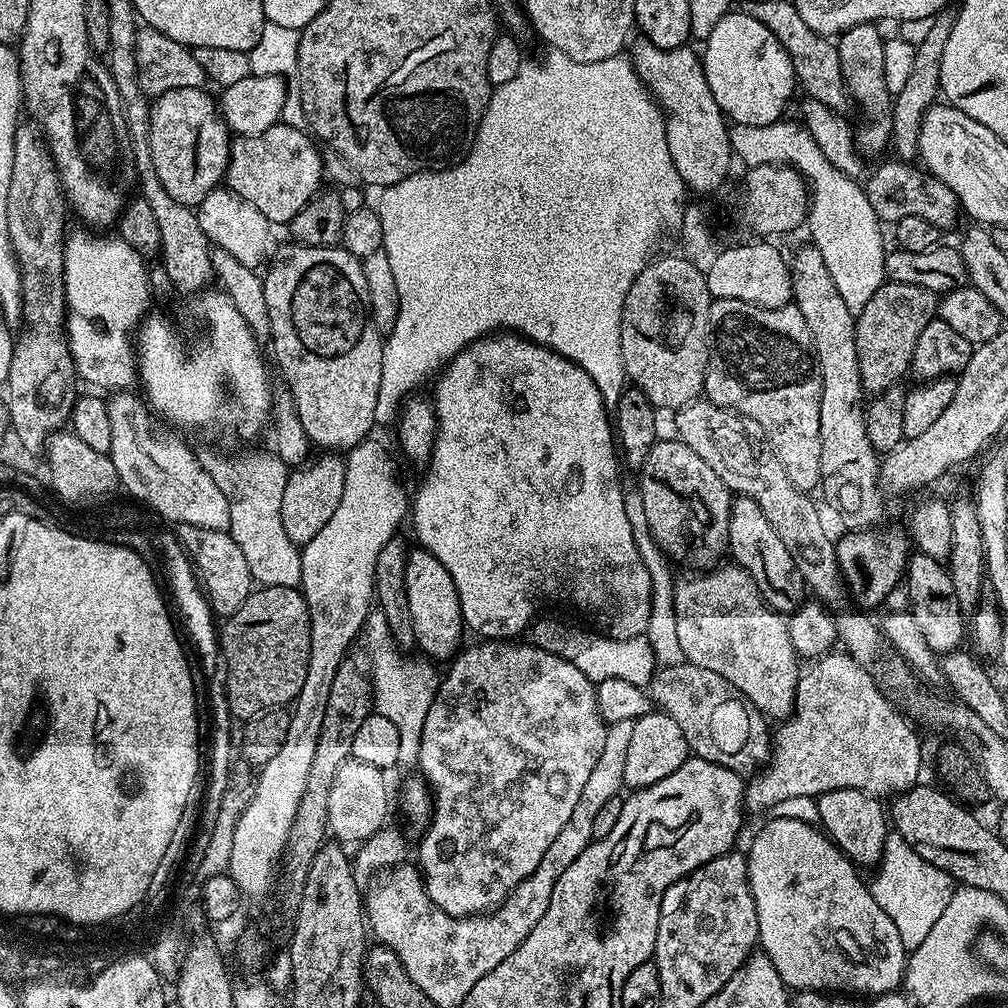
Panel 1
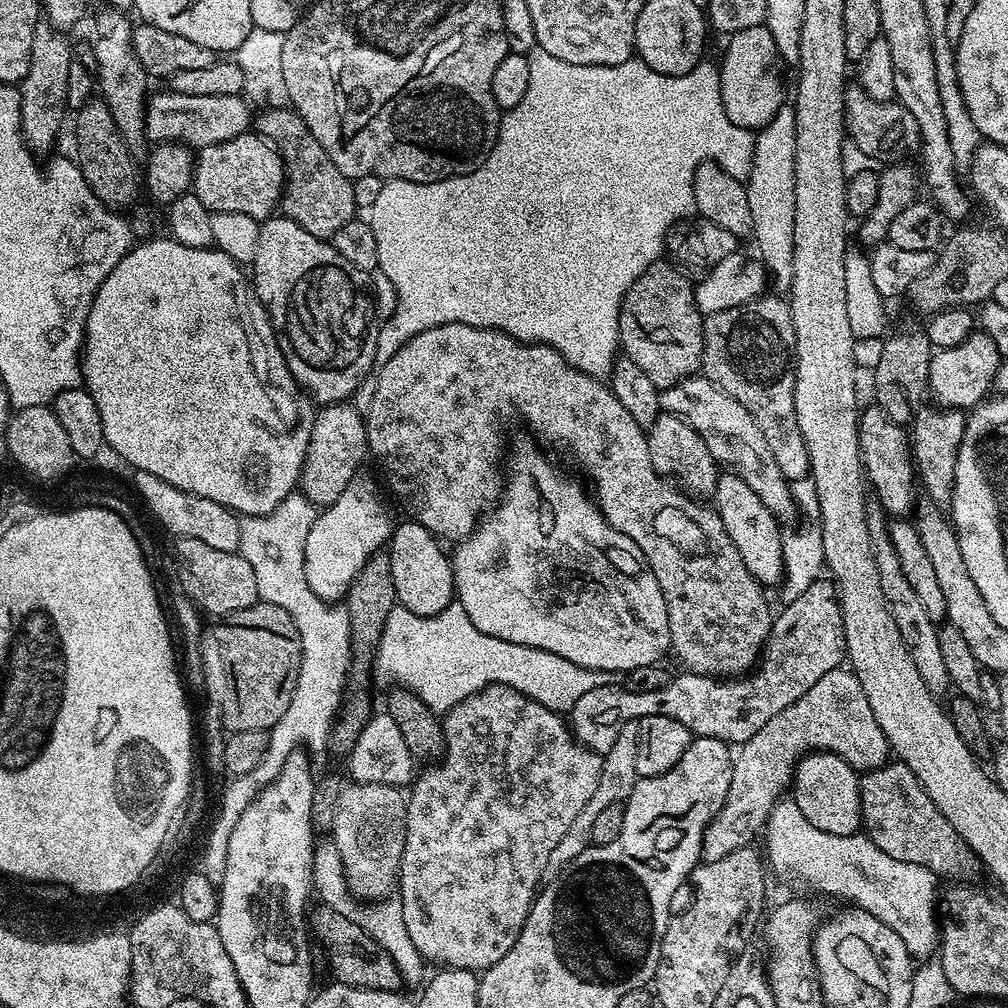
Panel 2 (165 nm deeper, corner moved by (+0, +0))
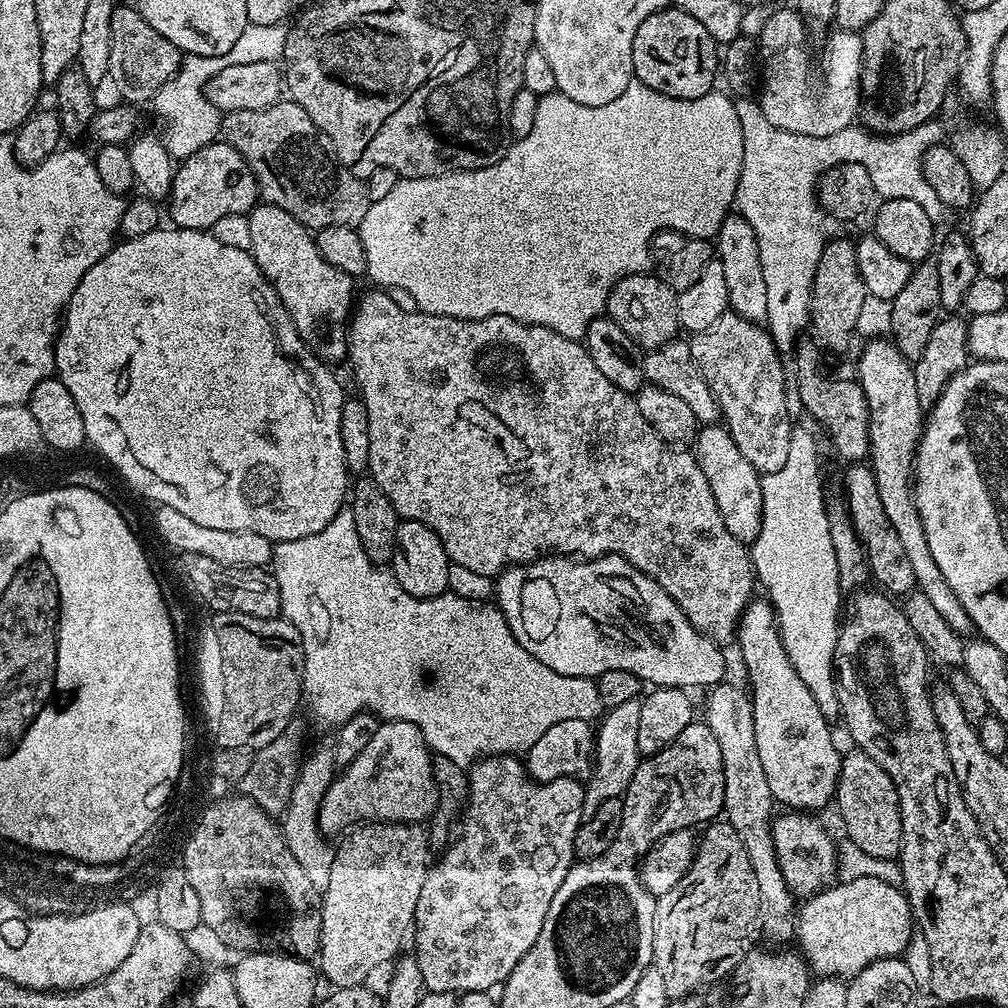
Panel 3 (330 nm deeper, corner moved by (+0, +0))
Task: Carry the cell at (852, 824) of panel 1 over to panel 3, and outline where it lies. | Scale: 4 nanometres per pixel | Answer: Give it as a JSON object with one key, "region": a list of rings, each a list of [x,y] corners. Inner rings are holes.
{"region":[[[767,599],[748,601],[734,640],[740,643],[740,656],[748,671],[754,737],[773,801],[781,800],[792,810],[816,810],[812,808],[824,808],[827,804],[829,807],[836,794],[842,752],[832,741],[829,717],[822,714],[814,694],[798,678],[796,667],[782,646],[776,610]]]}

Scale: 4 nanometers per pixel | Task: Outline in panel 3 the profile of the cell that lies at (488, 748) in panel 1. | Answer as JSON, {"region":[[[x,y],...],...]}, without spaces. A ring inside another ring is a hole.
{"region":[[[512,754],[502,756],[485,756],[471,765],[468,775],[467,801],[463,806],[462,815],[458,820],[460,833],[455,833],[454,839],[439,853],[440,861],[433,863],[428,869],[418,904],[412,915],[414,936],[416,932],[416,951],[414,957],[421,970],[422,982],[428,992],[451,992],[463,994],[466,992],[488,992],[492,987],[503,985],[504,981],[514,970],[514,966],[534,946],[539,931],[542,930],[542,922],[546,920],[546,910],[550,908],[550,898],[558,892],[558,886],[562,886],[562,878],[566,878],[568,869],[574,863],[576,851],[574,850],[574,834],[578,830],[581,820],[584,819],[584,789],[585,785],[575,776],[563,776],[553,780],[533,780],[526,771],[523,759]]]}

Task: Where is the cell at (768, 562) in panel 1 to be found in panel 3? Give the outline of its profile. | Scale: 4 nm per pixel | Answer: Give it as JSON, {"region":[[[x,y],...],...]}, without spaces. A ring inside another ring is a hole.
{"region":[[[720,422],[703,425],[697,431],[694,455],[698,466],[702,466],[702,474],[706,474],[706,482],[710,482],[710,490],[714,494],[714,502],[718,506],[718,514],[722,514],[726,530],[730,530],[730,534],[734,534],[734,538],[738,538],[741,544],[751,545],[762,528],[761,473],[750,466],[742,450],[738,450],[734,438],[730,438],[728,429]]]}

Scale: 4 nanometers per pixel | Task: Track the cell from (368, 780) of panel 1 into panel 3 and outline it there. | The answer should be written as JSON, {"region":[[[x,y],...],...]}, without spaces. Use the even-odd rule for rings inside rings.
{"region":[[[365,822],[353,827],[344,838],[336,853],[330,856],[328,885],[320,902],[318,972],[336,988],[354,988],[363,985],[367,981],[364,979],[375,968],[382,967],[387,960],[392,962],[397,959],[400,943],[413,927],[412,915],[430,867],[430,845],[429,833],[420,824]]]}

